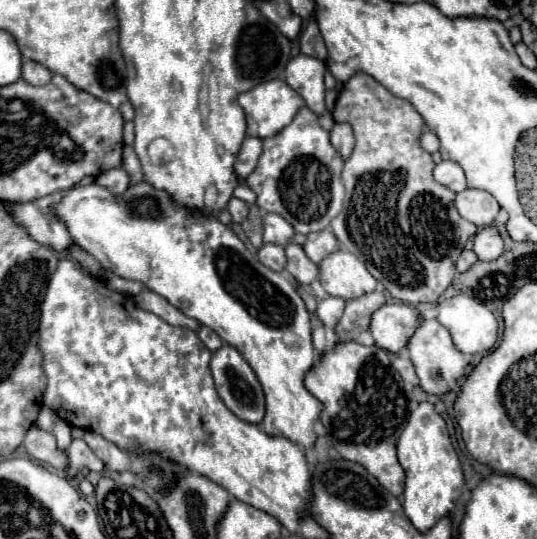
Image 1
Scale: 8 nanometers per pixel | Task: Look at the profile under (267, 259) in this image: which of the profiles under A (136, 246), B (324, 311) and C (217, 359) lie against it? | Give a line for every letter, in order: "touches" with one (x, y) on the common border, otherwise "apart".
A: touches (266, 265)
B: apart
C: apart

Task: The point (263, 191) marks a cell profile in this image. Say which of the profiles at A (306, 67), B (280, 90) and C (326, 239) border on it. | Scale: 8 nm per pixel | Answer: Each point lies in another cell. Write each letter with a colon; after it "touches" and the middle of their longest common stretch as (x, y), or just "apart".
A: touches (311, 109)
B: touches (286, 126)
C: touches (317, 230)

